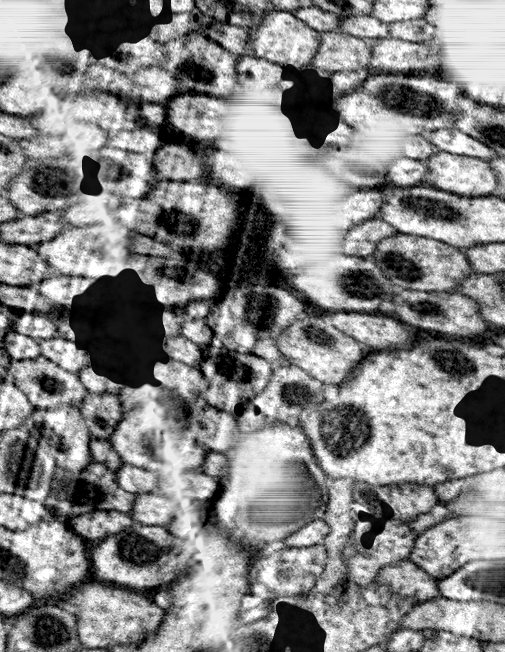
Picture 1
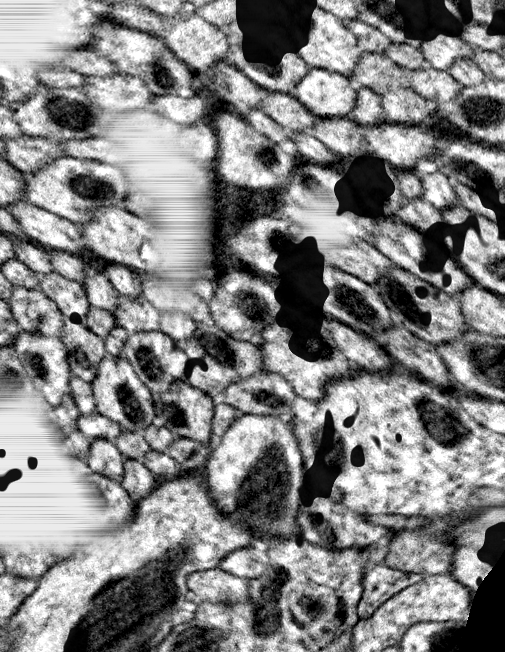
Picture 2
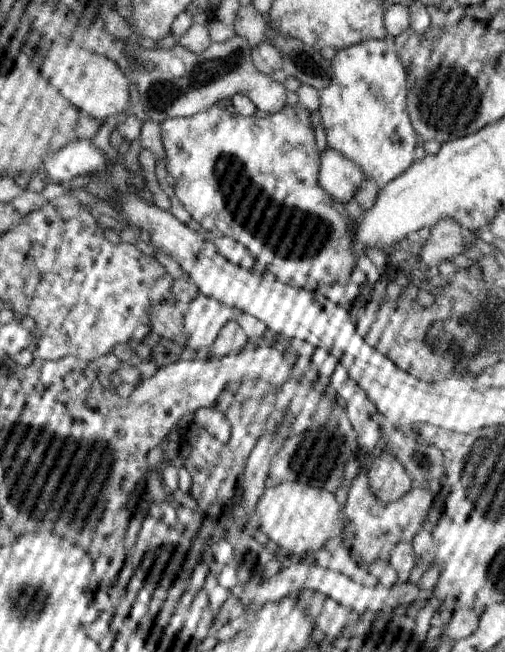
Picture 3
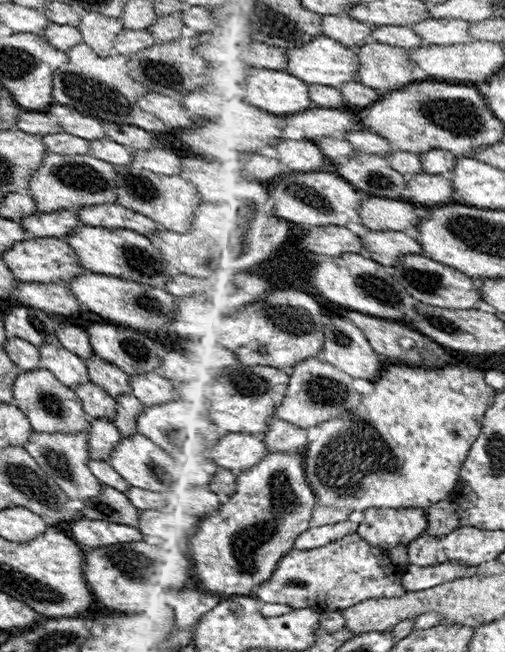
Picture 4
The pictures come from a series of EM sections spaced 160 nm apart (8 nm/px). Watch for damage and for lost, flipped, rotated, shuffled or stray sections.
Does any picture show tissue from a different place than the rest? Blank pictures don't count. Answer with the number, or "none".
3

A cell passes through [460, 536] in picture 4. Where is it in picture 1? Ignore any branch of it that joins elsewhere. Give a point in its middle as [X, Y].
[448, 546]

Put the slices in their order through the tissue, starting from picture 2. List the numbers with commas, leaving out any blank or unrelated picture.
2, 1, 4

